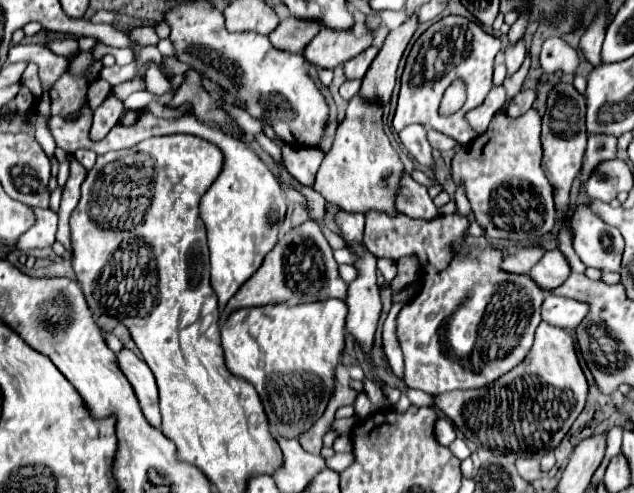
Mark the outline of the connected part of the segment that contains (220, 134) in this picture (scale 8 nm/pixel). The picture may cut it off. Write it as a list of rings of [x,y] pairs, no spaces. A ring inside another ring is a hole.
[[[100,64],[94,68],[94,74],[90,78],[72,78],[68,76],[68,72],[64,72],[64,76],[52,86],[50,90],[52,114],[60,114],[60,116],[50,116],[48,128],[54,136],[56,146],[68,154],[74,154],[80,148],[94,150],[96,154],[106,154],[108,150],[130,148],[144,138],[160,136],[160,134],[192,134],[192,136],[210,140],[214,146],[218,146],[220,152],[224,154],[224,164],[214,184],[206,190],[206,194],[200,200],[200,218],[204,220],[206,232],[208,232],[212,288],[218,296],[220,306],[226,306],[226,302],[236,294],[240,284],[244,284],[254,274],[254,270],[260,268],[260,262],[264,260],[264,256],[278,242],[278,180],[276,176],[244,140],[216,126],[196,120],[194,114],[184,114],[174,120],[164,120],[164,118],[156,118],[150,110],[142,108],[138,112],[138,120],[132,126],[124,126],[118,122],[102,140],[92,140],[90,138],[92,110],[88,102],[84,106],[82,102],[86,98],[86,86],[92,78],[98,76],[98,70],[100,70]],[[76,110],[78,110],[78,118],[74,120],[64,118]]]

